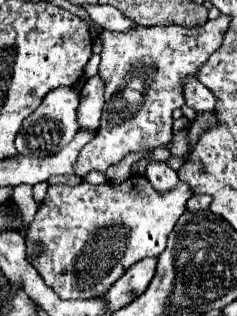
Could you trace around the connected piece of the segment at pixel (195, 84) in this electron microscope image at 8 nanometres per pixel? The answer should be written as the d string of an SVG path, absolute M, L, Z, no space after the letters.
M184 79L184 99L196 111L214 111L216 105L214 95L198 79Z

